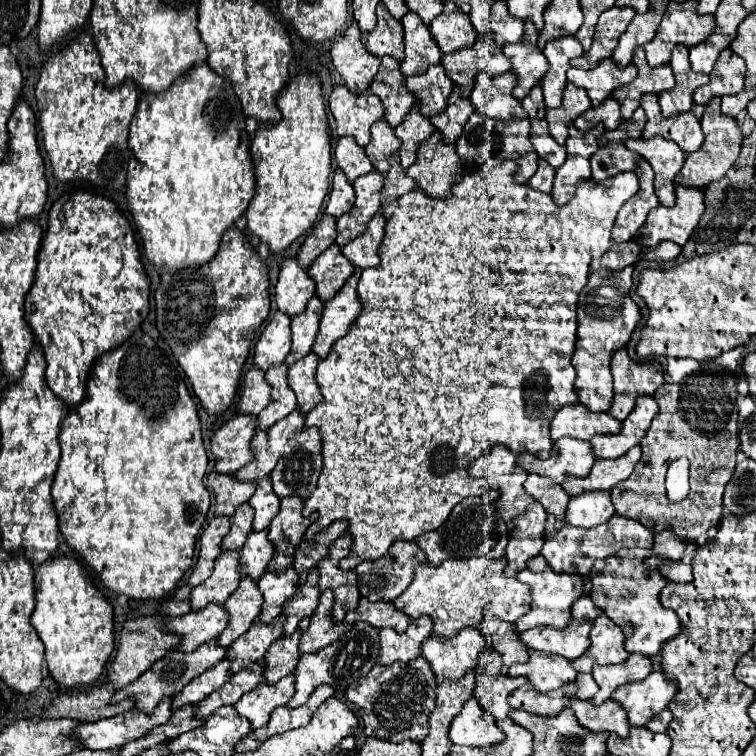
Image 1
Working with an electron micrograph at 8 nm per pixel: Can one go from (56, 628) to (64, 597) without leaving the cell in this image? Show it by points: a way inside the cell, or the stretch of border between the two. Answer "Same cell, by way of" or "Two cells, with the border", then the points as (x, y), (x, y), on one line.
Same cell, by way of (59, 614)

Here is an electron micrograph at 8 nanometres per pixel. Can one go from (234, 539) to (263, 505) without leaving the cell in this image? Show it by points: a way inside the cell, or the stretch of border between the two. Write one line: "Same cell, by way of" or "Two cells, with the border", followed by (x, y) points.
Two cells, with the border (248, 502), (249, 505), (252, 506), (254, 513), (254, 519), (252, 524), (253, 531)

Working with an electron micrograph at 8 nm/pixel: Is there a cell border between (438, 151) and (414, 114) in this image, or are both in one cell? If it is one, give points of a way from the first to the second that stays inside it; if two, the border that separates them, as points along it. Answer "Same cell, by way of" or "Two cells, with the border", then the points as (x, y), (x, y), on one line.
Two cells, with the border (406, 169), (408, 169), (417, 160), (418, 150), (420, 149), (422, 142), (425, 142), (435, 132), (435, 129)

